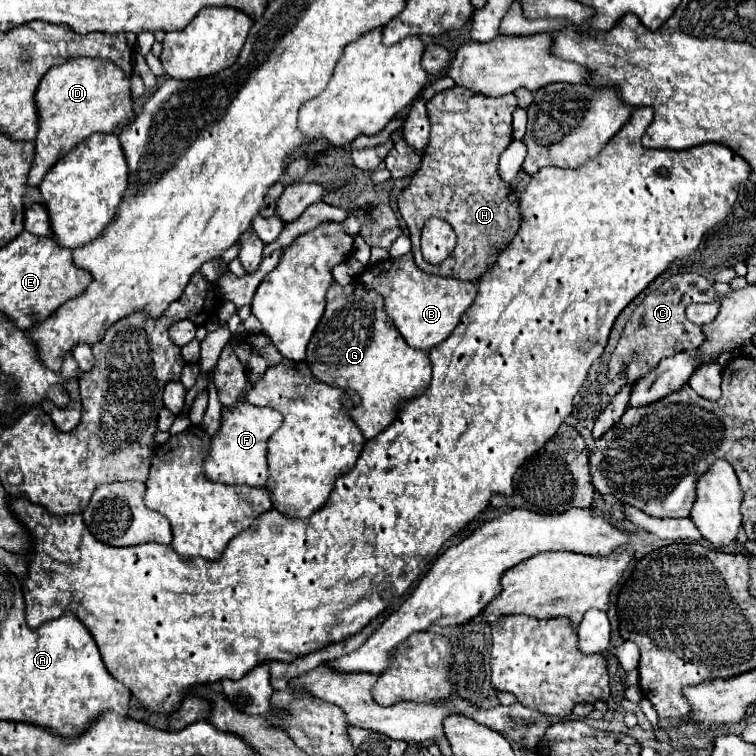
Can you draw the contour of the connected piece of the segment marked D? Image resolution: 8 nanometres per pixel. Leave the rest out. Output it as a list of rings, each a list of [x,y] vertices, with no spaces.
[[[74,57],[48,69],[36,91],[40,131],[34,139],[36,157],[28,173],[28,183],[38,187],[54,163],[64,157],[78,141],[100,131],[114,133],[120,125],[130,125],[136,117],[132,97],[132,75],[102,57]]]

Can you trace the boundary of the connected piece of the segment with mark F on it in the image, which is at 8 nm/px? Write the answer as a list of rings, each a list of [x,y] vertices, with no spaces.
[[[240,401],[236,409],[222,409],[220,431],[212,437],[210,455],[204,461],[204,471],[210,481],[226,485],[268,485],[268,439],[282,427],[282,415],[272,407],[256,407],[252,403]]]

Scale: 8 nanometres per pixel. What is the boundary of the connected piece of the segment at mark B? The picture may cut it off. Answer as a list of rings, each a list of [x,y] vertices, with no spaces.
[[[406,253],[400,259],[388,259],[366,267],[360,275],[360,281],[366,287],[376,289],[384,297],[386,313],[392,317],[396,329],[406,339],[406,343],[424,351],[436,347],[438,343],[450,337],[454,327],[460,323],[460,317],[466,313],[466,309],[474,303],[478,295],[478,287],[474,283],[428,275],[420,271],[414,265],[412,253]]]

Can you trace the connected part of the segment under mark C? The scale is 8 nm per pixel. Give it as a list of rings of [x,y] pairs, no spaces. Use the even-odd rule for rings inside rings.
[[[678,273],[666,279],[658,289],[648,293],[644,301],[634,309],[632,317],[628,319],[622,337],[610,357],[608,373],[606,373],[606,391],[612,399],[624,385],[634,385],[644,375],[648,375],[660,359],[670,357],[680,351],[698,349],[704,343],[704,331],[692,327],[692,321],[688,321],[684,309],[690,303],[698,301],[714,301],[716,291],[714,283],[710,283],[704,275],[698,273]]]

